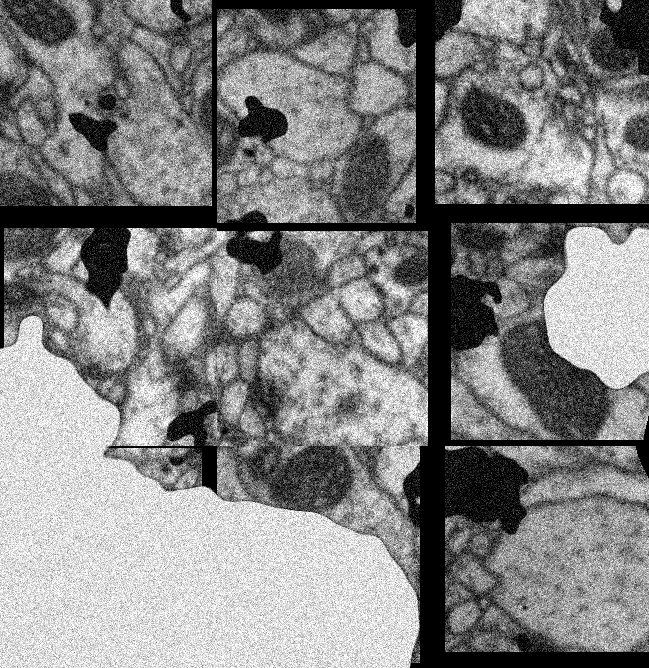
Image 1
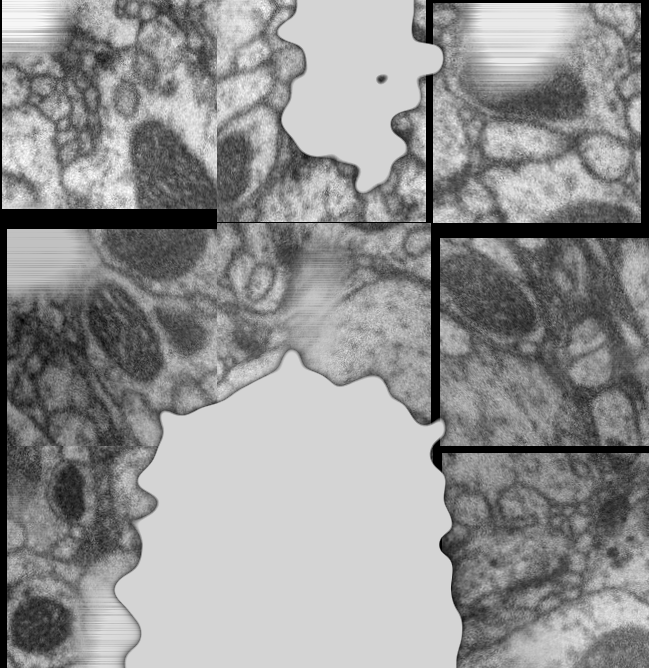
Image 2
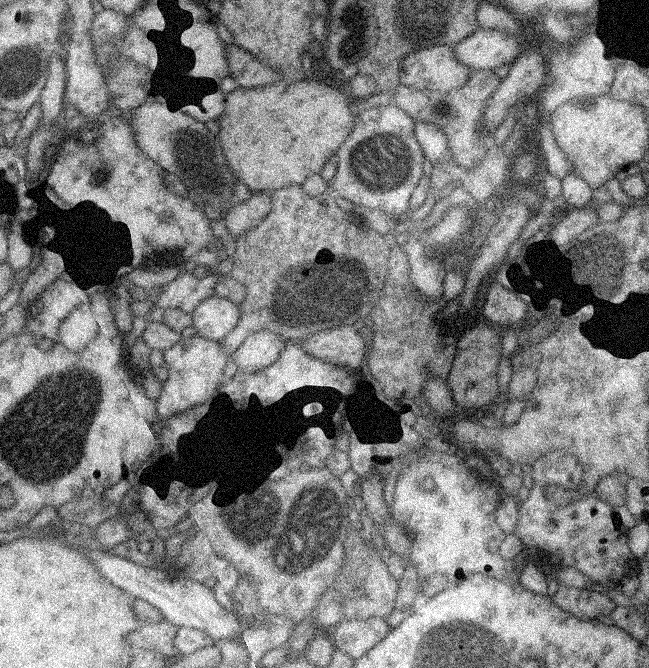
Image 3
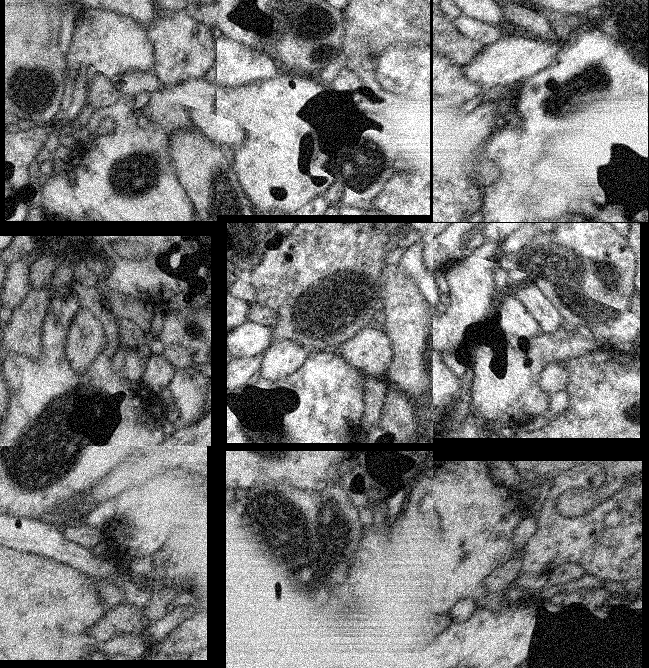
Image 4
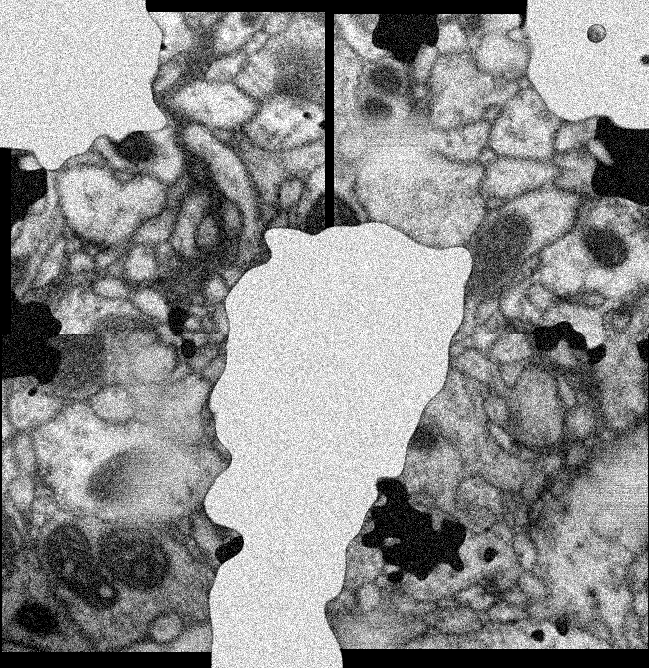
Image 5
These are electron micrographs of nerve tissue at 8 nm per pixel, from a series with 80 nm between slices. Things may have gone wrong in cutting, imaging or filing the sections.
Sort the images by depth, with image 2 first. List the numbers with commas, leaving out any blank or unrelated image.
2, 3, 5, 4, 1

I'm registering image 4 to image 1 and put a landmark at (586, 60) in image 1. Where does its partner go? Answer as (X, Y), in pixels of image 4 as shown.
(55, 105)

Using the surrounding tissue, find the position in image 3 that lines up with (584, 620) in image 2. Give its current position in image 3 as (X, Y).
(508, 606)

